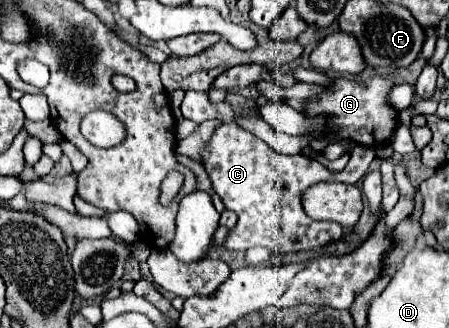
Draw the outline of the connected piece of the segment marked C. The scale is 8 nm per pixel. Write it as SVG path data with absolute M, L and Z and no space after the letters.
M187 91L179 109L183 117L189 117L195 123L203 123L207 119L223 121L223 125L215 129L213 137L205 145L203 167L211 179L213 191L221 197L225 207L235 211L239 217L237 225L225 237L223 243L225 249L247 251L249 247L265 247L273 255L297 253L329 245L343 237L343 227L339 223L313 221L311 217L307 217L307 213L303 213L301 207L301 195L309 185L315 185L319 181L343 181L343 183L349 183L349 179L361 181L371 161L377 157L373 149L363 149L361 145L355 145L347 167L341 173L331 173L323 169L323 165L301 153L293 157L275 153L265 141L237 127L233 109L227 103L215 105L209 101L207 93Z

